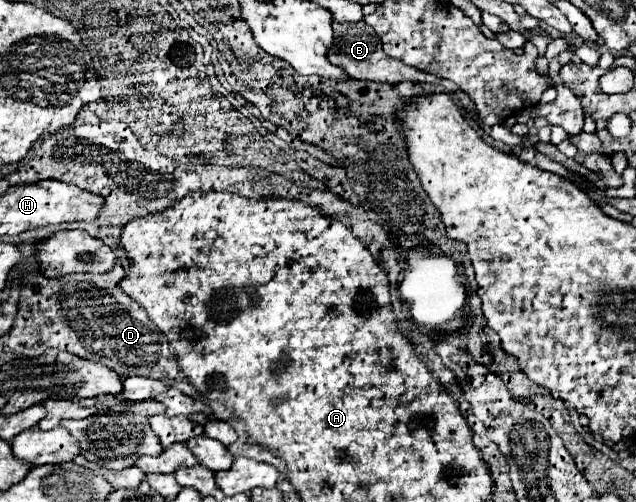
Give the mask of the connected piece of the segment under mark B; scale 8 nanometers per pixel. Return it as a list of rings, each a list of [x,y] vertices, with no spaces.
[[[335,22],[333,30],[335,30],[335,40],[333,40],[333,48],[329,50],[329,60],[335,66],[341,66],[351,78],[385,82],[385,84],[403,82],[401,64],[383,52],[381,40],[377,38],[377,34],[373,32],[371,26],[367,26],[365,22],[357,22],[357,24],[337,24]]]

